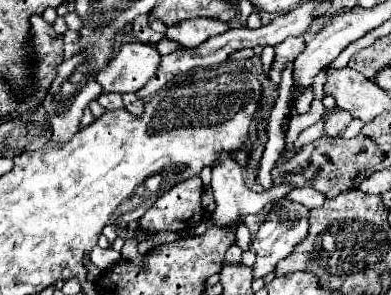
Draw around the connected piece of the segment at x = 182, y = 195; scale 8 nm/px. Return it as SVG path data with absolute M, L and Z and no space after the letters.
M199 177L183 181L159 197L159 201L139 219L139 229L147 233L183 231L197 227L203 219L203 183Z

